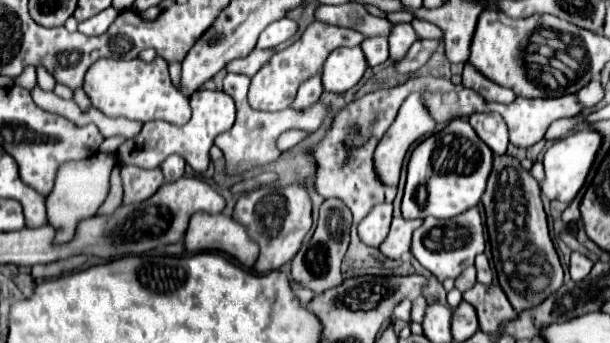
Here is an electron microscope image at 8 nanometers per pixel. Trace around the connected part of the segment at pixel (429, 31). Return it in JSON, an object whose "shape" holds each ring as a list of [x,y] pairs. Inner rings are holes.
{"shape":[[[412,20],[412,28],[416,32],[418,38],[442,38],[442,30],[436,28],[430,22],[422,22],[422,20]]]}

